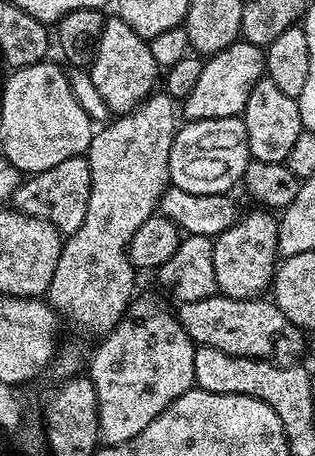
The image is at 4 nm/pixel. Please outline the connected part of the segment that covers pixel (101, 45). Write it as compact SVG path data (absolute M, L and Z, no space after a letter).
M117 17L107 18L102 24L102 36L94 53L94 62L88 72L92 85L103 97L104 105L115 116L136 110L155 90L154 82L159 82L160 66L156 51L147 40L141 39L128 24Z

